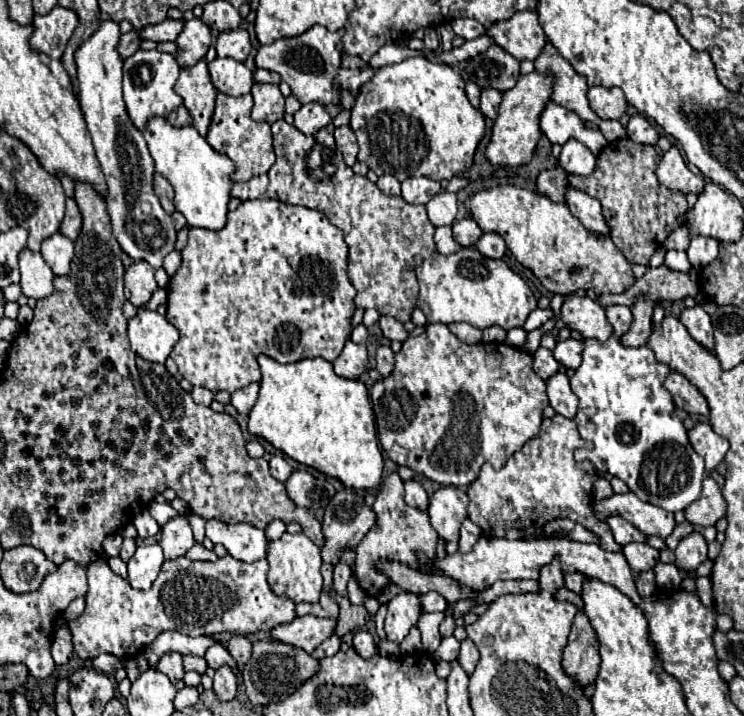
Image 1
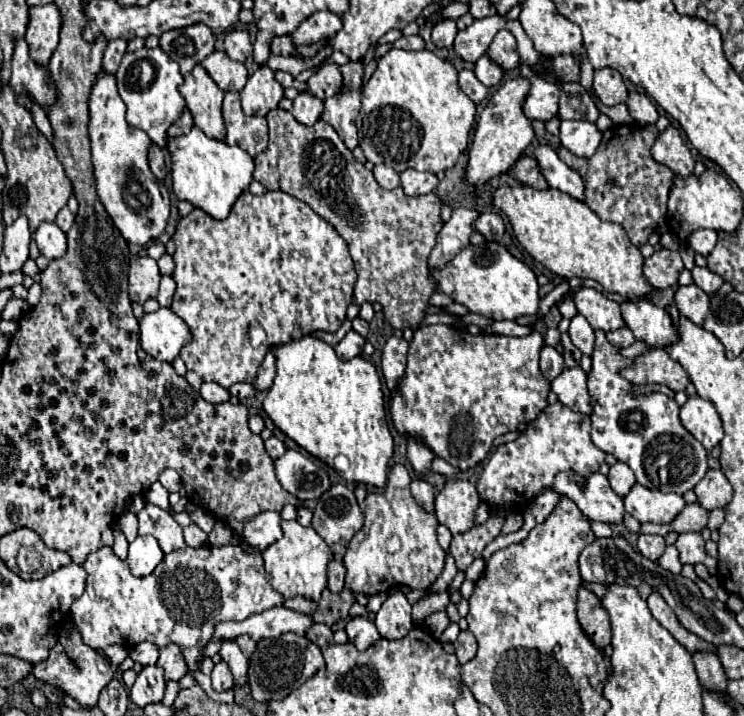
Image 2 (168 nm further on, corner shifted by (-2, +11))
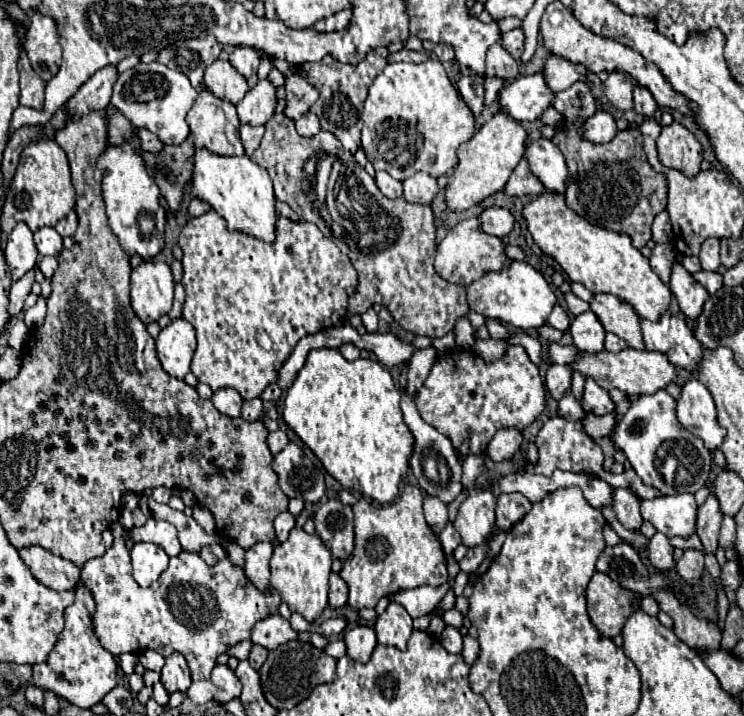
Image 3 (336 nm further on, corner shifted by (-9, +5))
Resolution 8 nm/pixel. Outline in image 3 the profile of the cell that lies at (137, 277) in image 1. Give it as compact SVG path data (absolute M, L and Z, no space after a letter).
M142 262L132 270L132 308L148 324L168 314L174 298L174 280L166 262Z

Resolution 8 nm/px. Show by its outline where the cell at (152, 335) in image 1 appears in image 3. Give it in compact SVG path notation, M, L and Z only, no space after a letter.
M184 318L172 320L156 336L156 354L164 370L174 378L184 378L196 350L196 330Z

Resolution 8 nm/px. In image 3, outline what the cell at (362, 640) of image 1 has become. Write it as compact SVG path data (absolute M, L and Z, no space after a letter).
M354 626L350 632L346 632L344 642L346 642L346 648L348 648L346 654L352 660L366 664L372 656L374 646L376 646L376 632L368 626Z

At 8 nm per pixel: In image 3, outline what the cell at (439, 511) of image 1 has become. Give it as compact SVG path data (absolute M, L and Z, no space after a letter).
M490 490L472 492L458 508L454 528L462 536L462 544L474 548L486 540L494 526L496 496Z

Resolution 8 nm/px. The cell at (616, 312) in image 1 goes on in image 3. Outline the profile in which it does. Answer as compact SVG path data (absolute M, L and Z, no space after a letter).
M662 314L656 322L640 320L640 326L646 350L666 354L678 368L688 372L696 370L696 362L702 358L702 346L682 316Z

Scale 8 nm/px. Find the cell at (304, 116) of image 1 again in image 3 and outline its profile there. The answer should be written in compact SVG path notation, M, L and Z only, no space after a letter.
M308 112L308 114L304 114L302 118L296 120L296 130L298 130L298 134L302 134L302 136L314 136L314 134L318 134L318 130L320 130L320 120L316 118L316 114Z

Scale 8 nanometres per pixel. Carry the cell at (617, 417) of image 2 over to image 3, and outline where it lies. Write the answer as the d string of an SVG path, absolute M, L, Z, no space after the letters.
M658 390L656 396L644 396L632 402L626 416L616 424L610 440L616 450L626 454L638 478L646 486L660 490L664 496L684 492L694 494L708 482L712 454L704 448L700 438L680 426L676 420L676 400L666 390Z

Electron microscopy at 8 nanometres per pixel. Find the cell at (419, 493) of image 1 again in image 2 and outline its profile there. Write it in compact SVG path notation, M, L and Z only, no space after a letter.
M415 478L415 480L411 482L411 492L413 492L417 504L419 504L425 512L433 512L433 508L435 508L435 492L433 492L433 486L431 486L427 480Z

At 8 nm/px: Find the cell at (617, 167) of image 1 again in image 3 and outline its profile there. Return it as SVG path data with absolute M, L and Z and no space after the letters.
M582 120L564 124L566 130L556 134L552 142L562 150L572 176L564 194L566 204L588 222L628 234L638 250L644 248L652 240L650 226L654 216L666 208L668 180L650 166L640 130L622 130L612 142L594 146L580 134Z

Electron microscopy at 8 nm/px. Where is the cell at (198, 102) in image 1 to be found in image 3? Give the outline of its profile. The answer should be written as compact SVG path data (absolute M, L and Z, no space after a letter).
M204 84L200 86L198 98L196 98L194 106L190 108L186 120L188 120L190 132L194 134L194 144L198 148L204 146L204 148L208 148L208 150L212 150L212 152L216 152L220 156L242 156L244 154L240 134L238 134L240 120L238 120L236 106L230 104L230 102L224 102L222 98L216 98Z

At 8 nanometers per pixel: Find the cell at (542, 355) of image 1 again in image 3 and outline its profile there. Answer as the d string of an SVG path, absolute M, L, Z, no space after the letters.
M552 364L546 372L546 388L548 392L560 400L562 394L570 388L570 382L572 382L572 372L570 372L570 366L568 364Z

